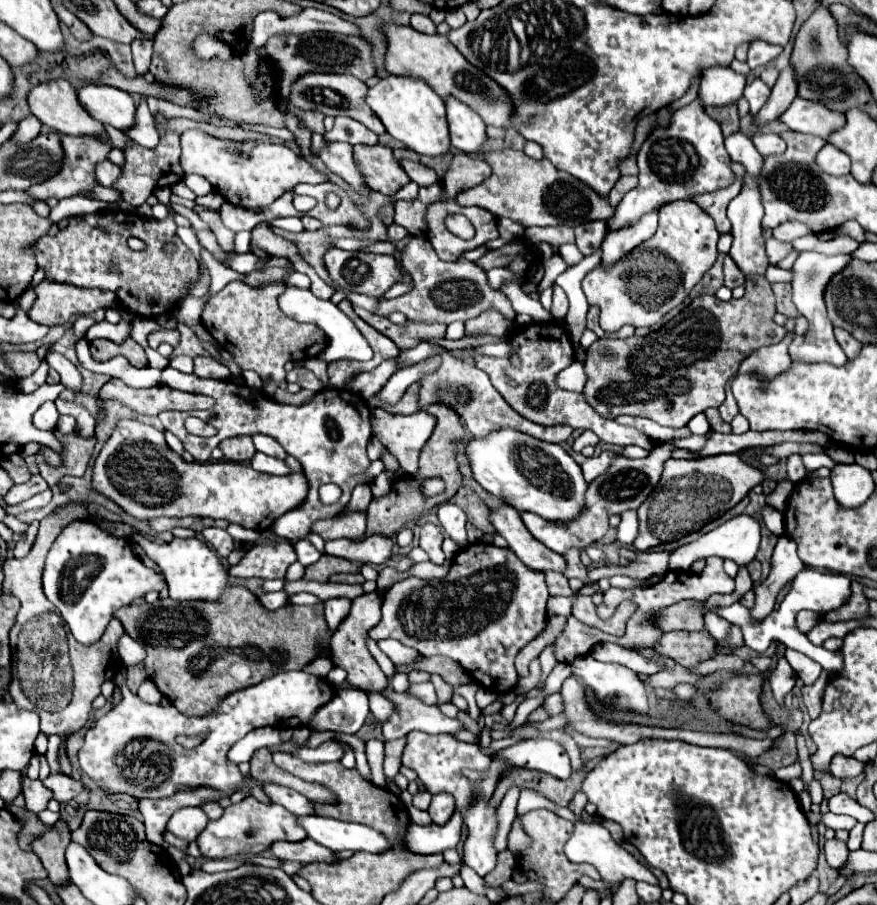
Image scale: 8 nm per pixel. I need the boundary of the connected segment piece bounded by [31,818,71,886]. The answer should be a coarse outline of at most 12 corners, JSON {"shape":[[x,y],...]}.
{"shape":[[67,820],[31,842],[55,886],[69,880],[65,848],[71,842]]}

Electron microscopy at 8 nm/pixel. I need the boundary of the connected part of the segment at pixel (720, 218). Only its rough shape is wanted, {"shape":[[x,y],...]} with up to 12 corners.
{"shape":[[731,162],[735,182],[723,190],[691,198],[717,224],[719,234],[731,232],[727,204],[743,188],[745,168]]}

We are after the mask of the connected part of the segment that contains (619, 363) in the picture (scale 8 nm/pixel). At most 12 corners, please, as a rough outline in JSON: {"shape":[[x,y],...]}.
{"shape":[[751,276],[647,336],[595,340],[587,404],[683,428],[787,334]]}

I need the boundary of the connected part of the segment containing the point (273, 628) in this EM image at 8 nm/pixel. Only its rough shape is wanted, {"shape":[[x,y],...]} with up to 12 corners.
{"shape":[[133,602],[113,618],[189,718],[331,636],[323,602],[271,612],[215,602]]}

